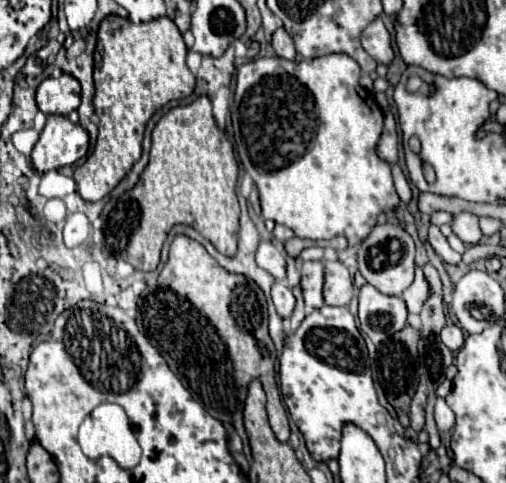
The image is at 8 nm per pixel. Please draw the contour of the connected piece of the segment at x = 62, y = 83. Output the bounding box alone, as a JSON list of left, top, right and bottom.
[37,75,79,115]

